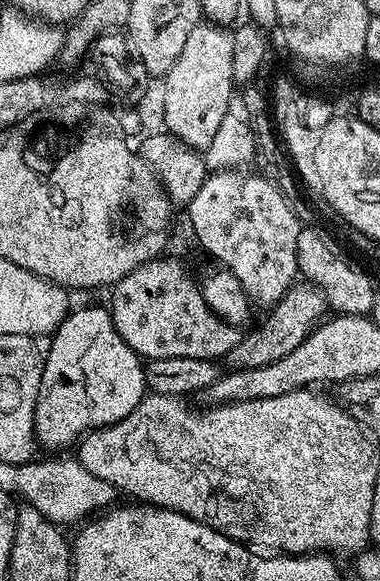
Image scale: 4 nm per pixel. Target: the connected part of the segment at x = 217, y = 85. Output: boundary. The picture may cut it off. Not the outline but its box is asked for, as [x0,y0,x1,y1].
[162,21,236,149]

